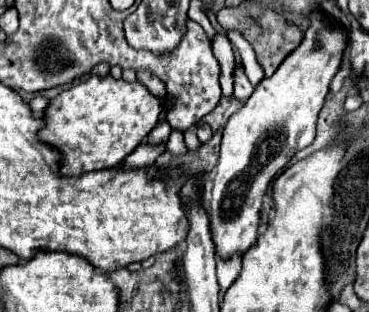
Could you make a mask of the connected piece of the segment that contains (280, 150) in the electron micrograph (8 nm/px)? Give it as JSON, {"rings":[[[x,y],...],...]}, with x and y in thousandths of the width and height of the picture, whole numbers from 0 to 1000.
{"rings":[[[848,58],[821,135],[767,192],[740,244],[713,250],[691,276],[675,321],[621,378],[599,442],[599,500],[566,647],[572,744],[599,833],[691,782],[713,628],[778,519],[848,455],[864,353],[924,212],[940,141],[946,109],[924,71],[875,77],[864,58]]]}

